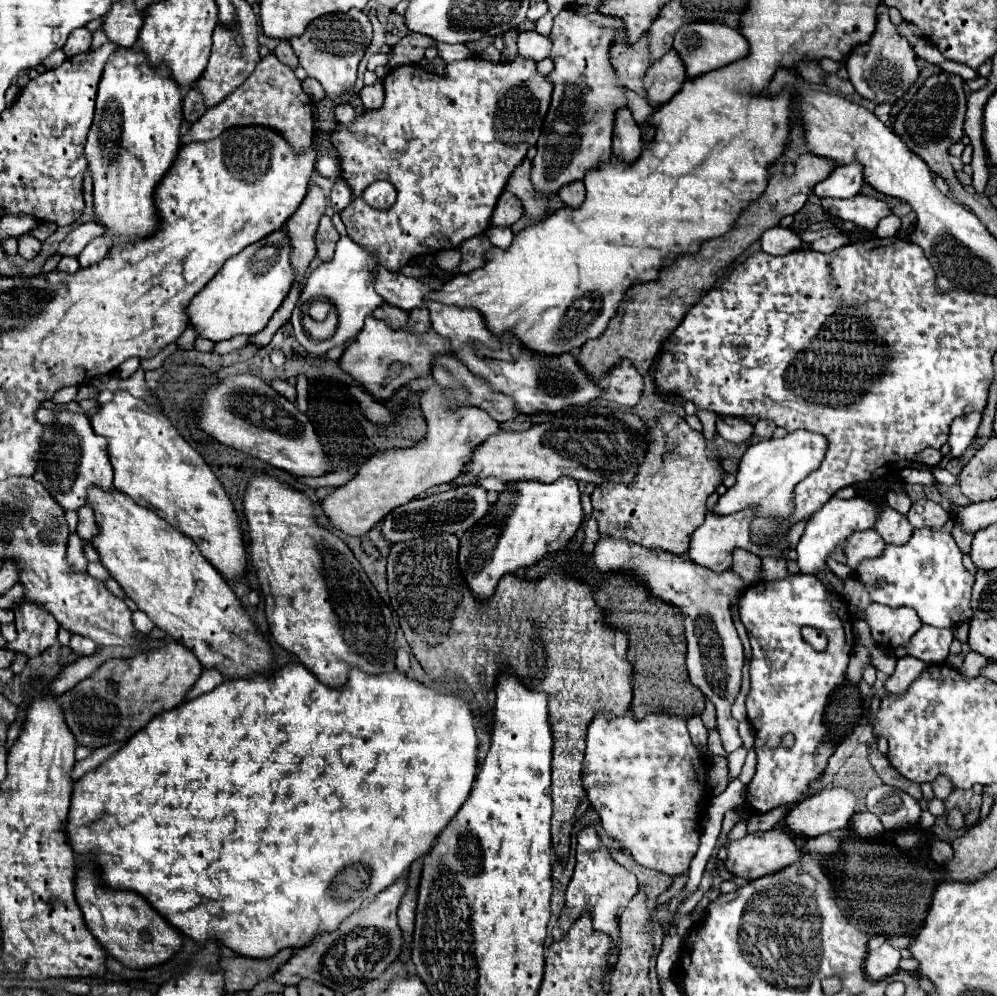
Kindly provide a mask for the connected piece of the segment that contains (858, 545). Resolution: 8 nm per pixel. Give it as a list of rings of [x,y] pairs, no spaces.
[[[859,530],[847,540],[845,544],[845,554],[847,554],[847,564],[851,570],[855,570],[865,558],[877,558],[883,554],[885,542],[883,538],[873,530]]]

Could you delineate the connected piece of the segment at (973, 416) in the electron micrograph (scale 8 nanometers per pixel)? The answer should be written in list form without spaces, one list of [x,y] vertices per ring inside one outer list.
[[[971,412],[967,416],[959,416],[953,420],[951,432],[949,432],[949,448],[955,458],[961,458],[965,450],[971,446],[971,442],[977,436],[979,424],[981,424],[979,412]]]

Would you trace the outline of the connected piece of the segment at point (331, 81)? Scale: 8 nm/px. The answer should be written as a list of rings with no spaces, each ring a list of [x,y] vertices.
[[[349,10],[339,16],[321,16],[315,18],[301,36],[289,40],[295,50],[299,64],[307,70],[307,76],[321,82],[325,96],[329,100],[337,100],[349,94],[357,80],[357,66],[369,46],[371,40],[371,22],[365,12]]]

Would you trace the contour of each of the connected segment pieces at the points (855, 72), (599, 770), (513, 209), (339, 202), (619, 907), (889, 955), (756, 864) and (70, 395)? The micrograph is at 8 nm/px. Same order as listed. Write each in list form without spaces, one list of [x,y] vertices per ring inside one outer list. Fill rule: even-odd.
[[[879,4],[877,8],[877,26],[869,42],[857,44],[853,52],[847,58],[847,72],[849,80],[855,86],[855,90],[873,102],[897,102],[909,86],[917,80],[919,68],[915,62],[915,52],[909,46],[909,42],[897,34],[893,22],[889,20],[889,6]]]
[[[629,708],[621,716],[609,712],[599,712],[587,730],[587,750],[583,760],[583,788],[589,796],[591,806],[601,818],[603,830],[615,838],[641,866],[661,870],[671,876],[683,874],[697,848],[699,848],[699,830],[701,820],[707,808],[707,784],[703,762],[703,782],[699,776],[701,752],[691,742],[683,716],[663,712],[649,712],[643,720],[637,720]]]
[[[505,190],[503,196],[499,198],[499,204],[495,206],[491,224],[493,226],[511,226],[511,224],[515,224],[521,218],[521,214],[523,214],[521,200],[515,194]]]
[[[339,180],[339,182],[333,186],[331,196],[329,196],[329,202],[331,202],[331,206],[333,206],[337,212],[341,212],[345,206],[349,206],[349,204],[353,202],[353,190],[347,186],[345,180]]]
[[[585,826],[577,834],[577,864],[573,878],[565,890],[565,908],[559,918],[561,932],[565,934],[569,926],[577,920],[579,914],[589,912],[593,918],[593,928],[611,934],[613,940],[617,940],[617,920],[621,912],[627,908],[629,900],[637,892],[637,878],[633,872],[625,870],[619,862],[613,860],[609,848],[601,842],[595,826]]]
[[[885,942],[881,948],[871,950],[865,960],[865,974],[871,980],[881,980],[893,972],[897,972],[901,962],[901,954],[897,948],[893,948],[889,942]]]
[[[773,828],[773,830],[761,832],[761,834],[747,834],[741,840],[729,842],[727,854],[729,856],[727,856],[725,866],[727,866],[729,872],[733,872],[735,876],[745,878],[745,880],[757,880],[757,878],[775,874],[789,864],[799,862],[801,856],[803,856],[803,850],[795,844],[795,838],[787,830]]]
[[[67,386],[67,388],[57,390],[51,400],[57,402],[57,404],[67,404],[67,402],[71,402],[75,398],[75,394],[77,394],[77,386]]]

